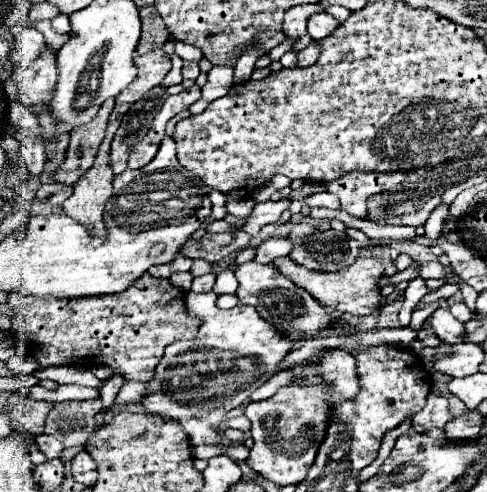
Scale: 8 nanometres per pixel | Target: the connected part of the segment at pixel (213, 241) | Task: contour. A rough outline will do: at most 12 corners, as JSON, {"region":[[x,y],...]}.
{"region":[[243,229],[205,233],[181,251],[215,263],[241,251],[251,237]]}

